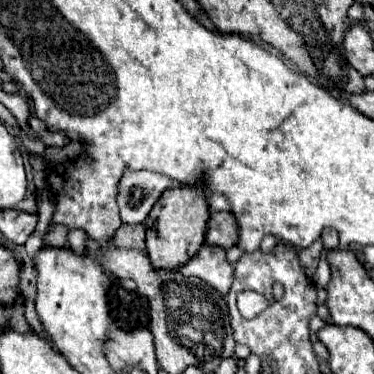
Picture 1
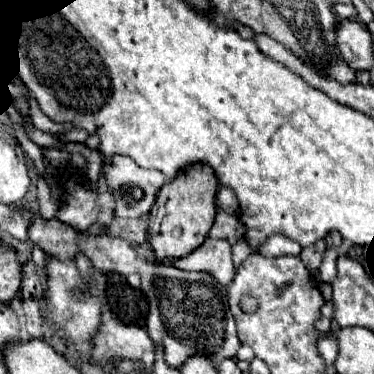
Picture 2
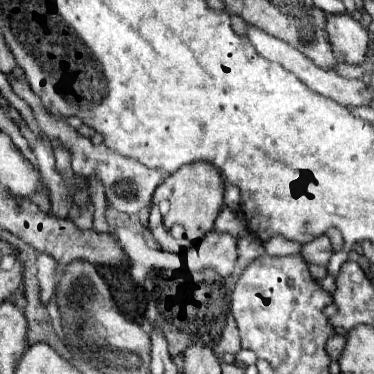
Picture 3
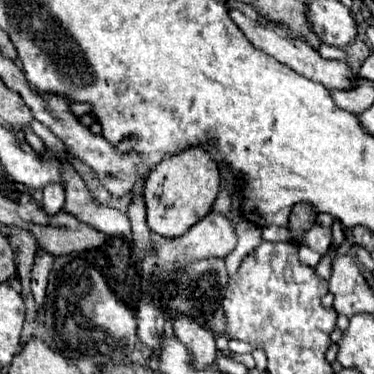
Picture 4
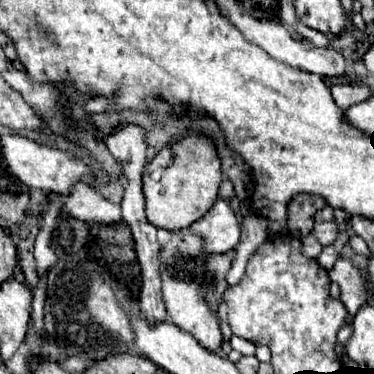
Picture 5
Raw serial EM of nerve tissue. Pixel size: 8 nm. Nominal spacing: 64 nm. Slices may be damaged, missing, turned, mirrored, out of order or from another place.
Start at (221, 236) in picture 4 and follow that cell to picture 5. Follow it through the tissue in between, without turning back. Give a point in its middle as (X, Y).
(220, 230)

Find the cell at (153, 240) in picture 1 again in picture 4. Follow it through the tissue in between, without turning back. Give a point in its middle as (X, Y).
(180, 192)

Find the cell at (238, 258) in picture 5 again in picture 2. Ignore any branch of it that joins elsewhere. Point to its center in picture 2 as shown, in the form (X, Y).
(241, 251)

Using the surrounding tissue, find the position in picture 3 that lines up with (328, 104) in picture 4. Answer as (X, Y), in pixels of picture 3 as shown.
(335, 115)

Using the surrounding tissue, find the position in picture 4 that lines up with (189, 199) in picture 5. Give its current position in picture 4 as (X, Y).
(189, 202)

